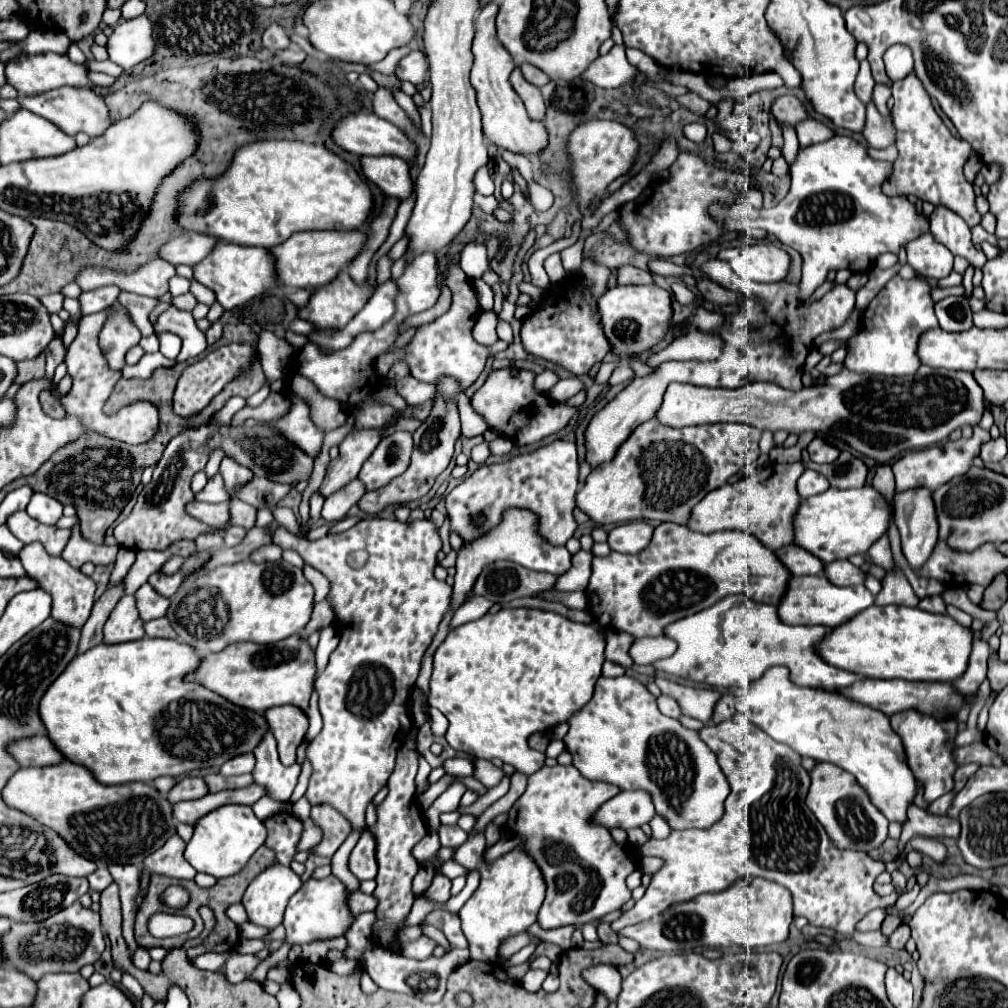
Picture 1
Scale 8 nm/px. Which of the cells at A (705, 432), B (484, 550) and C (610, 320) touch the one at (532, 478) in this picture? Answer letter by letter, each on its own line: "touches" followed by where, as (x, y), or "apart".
A: touches (575, 496)
B: touches (535, 524)
C: apart

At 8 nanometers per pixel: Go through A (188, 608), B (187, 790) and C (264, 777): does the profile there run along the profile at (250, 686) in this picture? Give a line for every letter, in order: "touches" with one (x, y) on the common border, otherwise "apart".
A: touches (250, 641)
B: apart
C: apart

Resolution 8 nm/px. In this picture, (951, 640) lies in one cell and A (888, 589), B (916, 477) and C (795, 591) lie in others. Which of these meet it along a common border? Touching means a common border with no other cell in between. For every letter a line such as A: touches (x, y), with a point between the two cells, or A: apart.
A: touches (894, 604)
B: apart
C: touches (853, 616)

